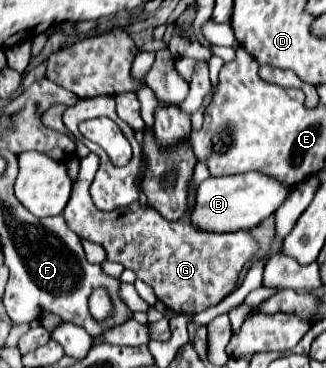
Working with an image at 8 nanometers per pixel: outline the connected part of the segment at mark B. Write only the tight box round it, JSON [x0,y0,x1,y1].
[191,172,291,230]

